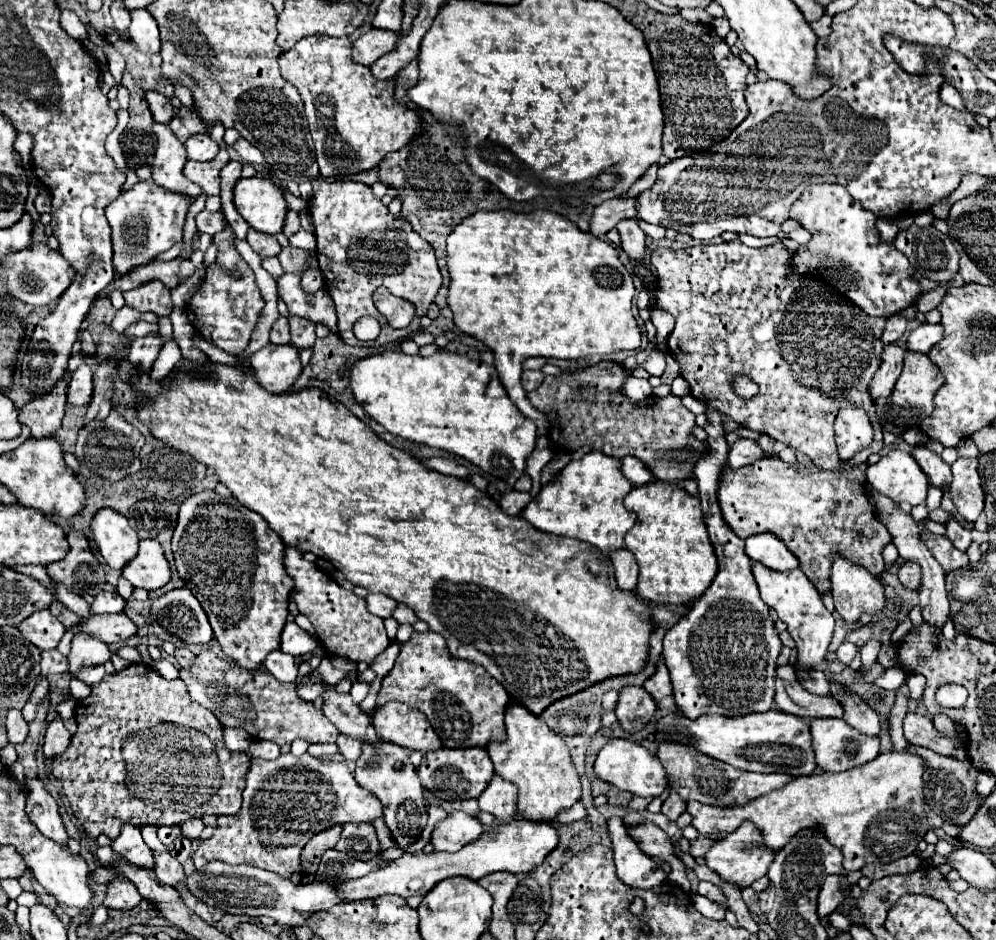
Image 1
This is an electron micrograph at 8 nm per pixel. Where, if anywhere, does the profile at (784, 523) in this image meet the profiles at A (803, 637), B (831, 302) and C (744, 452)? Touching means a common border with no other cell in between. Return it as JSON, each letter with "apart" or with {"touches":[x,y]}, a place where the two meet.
{"A":{"touches":[810,580]},"B":{"touches":[813,464]},"C":{"touches":[745,465]}}

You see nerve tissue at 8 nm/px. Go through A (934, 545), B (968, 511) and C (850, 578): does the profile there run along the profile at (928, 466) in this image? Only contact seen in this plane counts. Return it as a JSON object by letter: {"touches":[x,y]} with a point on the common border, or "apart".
{"A":"apart","B":{"touches":[952,477]},"C":"apart"}

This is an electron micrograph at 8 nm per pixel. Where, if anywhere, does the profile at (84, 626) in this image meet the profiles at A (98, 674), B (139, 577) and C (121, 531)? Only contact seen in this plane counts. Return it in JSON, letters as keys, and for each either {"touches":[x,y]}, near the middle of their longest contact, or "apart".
{"A":"apart","B":"apart","C":"apart"}

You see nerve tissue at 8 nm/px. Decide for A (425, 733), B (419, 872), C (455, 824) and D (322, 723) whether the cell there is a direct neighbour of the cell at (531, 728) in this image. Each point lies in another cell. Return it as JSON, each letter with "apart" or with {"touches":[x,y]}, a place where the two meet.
{"A":"apart","B":{"touches":[535,821]},"C":"apart","D":"apart"}

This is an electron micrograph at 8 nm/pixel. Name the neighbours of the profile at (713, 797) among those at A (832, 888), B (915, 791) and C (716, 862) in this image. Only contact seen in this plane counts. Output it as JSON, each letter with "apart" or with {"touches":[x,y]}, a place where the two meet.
{"A":"apart","B":{"touches":[746,802]},"C":"apart"}

